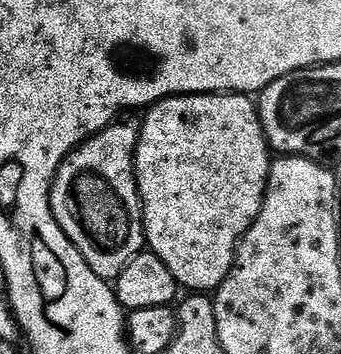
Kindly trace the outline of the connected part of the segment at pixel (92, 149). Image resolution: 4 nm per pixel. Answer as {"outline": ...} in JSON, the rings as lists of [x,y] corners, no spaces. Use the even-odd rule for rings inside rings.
{"outline":[[[106,134],[108,144],[92,144],[92,139],[87,138],[84,142],[84,148],[80,148],[80,152],[71,151],[67,155],[66,159],[60,164],[58,171],[54,176],[54,181],[50,184],[50,190],[56,190],[56,192],[50,192],[50,207],[54,213],[54,219],[60,224],[60,228],[67,233],[70,231],[70,220],[72,220],[72,214],[70,214],[70,208],[68,208],[68,186],[70,186],[70,180],[72,176],[82,170],[82,168],[92,168],[92,170],[98,170],[106,176],[106,180],[112,182],[112,186],[118,190],[118,194],[124,198],[124,202],[128,204],[128,210],[132,214],[132,228],[141,228],[142,226],[142,201],[138,195],[138,181],[134,175],[134,153],[138,147],[138,134],[132,134],[132,140],[128,138],[114,138],[112,136],[120,136],[120,134]]]}

